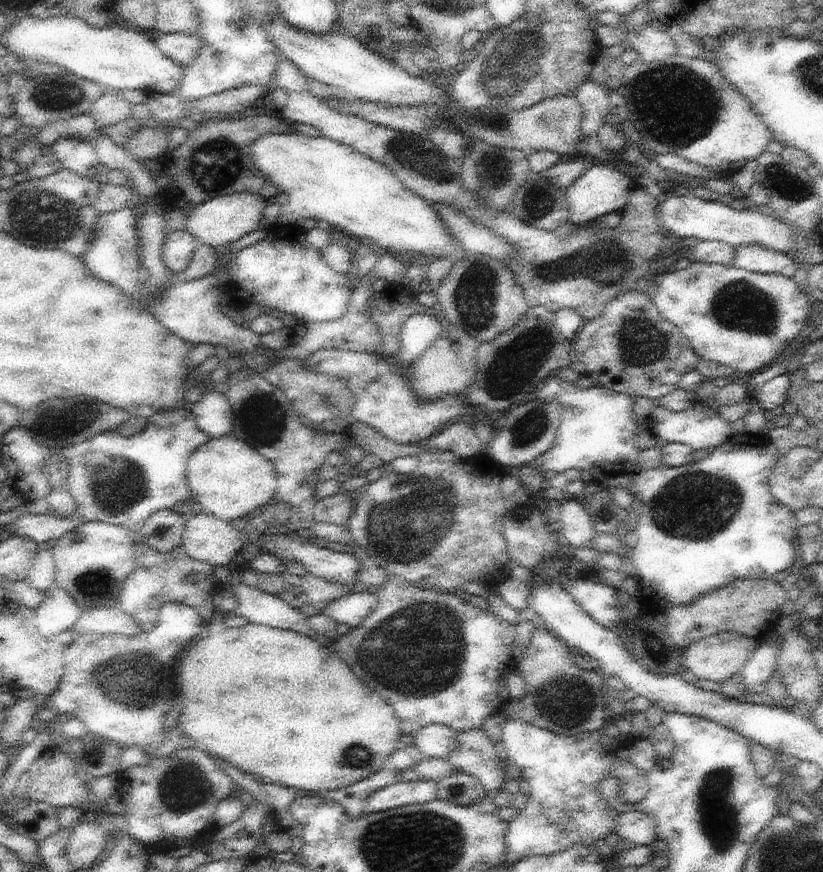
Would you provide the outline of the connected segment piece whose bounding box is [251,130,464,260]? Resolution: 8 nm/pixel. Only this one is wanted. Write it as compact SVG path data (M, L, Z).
M314 131L306 134L268 133L252 144L252 160L259 170L259 175L267 178L274 186L281 188L288 195L287 203L282 206L283 224L294 224L298 218L326 220L338 230L347 232L356 240L371 240L380 251L390 251L398 256L424 255L440 256L460 260L464 250L452 244L452 238L446 236L445 222L436 214L436 209L427 200L412 192L403 182L381 162L364 156L347 144L332 140Z

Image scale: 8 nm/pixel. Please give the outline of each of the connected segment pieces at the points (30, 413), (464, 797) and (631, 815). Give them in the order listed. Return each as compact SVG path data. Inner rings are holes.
M89 396L47 400L48 404L41 404L36 408L23 411L18 425L28 429L34 438L45 447L53 451L61 451L67 446L91 439L97 434L117 430L130 418L130 413L124 409L113 407L108 403L101 403ZM62 402L64 402L64 418L62 418Z
M456 769L436 782L437 797L461 805L479 803L487 794L476 775Z
M642 811L621 813L617 834L636 845L650 845L660 839L653 816Z

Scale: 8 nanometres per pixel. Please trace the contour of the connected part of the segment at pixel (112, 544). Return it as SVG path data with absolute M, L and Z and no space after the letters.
M84 521L61 536L52 552L57 566L55 583L80 606L116 607L121 586L137 567L134 533L128 528L100 521Z

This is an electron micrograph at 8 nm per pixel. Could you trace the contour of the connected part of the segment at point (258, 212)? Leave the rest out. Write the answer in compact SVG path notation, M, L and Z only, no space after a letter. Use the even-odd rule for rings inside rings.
M239 192L226 196L214 197L199 204L187 219L187 230L200 241L219 251L230 247L242 236L262 228L262 216L267 202L256 193Z

